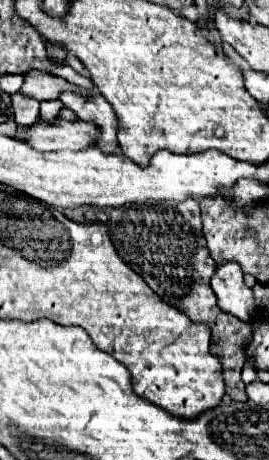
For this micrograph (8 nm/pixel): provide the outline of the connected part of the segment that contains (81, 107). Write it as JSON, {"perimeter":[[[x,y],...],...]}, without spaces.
{"perimeter":[[[63,93],[61,101],[65,107],[69,107],[77,115],[77,119],[97,123],[101,127],[101,135],[97,135],[99,151],[105,151],[107,155],[119,153],[117,115],[113,115],[113,107],[101,95],[93,95],[91,101],[85,101],[83,97],[77,97],[75,93]]]}

